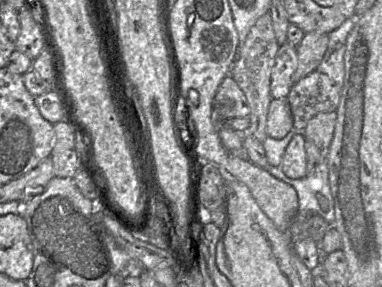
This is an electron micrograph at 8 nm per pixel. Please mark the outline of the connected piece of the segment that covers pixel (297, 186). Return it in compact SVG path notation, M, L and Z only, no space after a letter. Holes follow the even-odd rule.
M326 158L318 165L312 175L306 175L300 179L287 177L280 167L268 165L264 168L275 178L291 185L297 192L298 212L313 213L322 216L330 225L335 220L334 200L329 185L329 171ZM317 194L328 200L329 209L323 210Z

